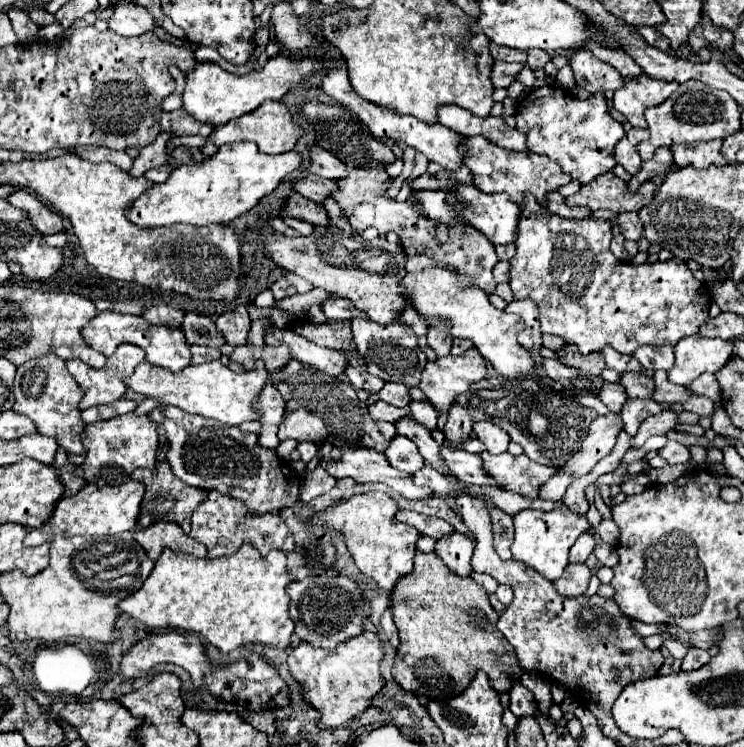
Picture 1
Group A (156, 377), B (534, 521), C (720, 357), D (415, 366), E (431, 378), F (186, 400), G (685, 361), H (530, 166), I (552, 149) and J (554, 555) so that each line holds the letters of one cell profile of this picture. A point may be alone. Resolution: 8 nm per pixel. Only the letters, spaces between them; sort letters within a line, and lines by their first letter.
A F
B J
C G
D
E
H
I

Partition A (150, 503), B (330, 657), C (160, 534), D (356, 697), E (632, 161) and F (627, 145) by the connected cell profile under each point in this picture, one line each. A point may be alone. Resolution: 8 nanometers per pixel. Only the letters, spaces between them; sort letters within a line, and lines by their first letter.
A
B D
C
E F

